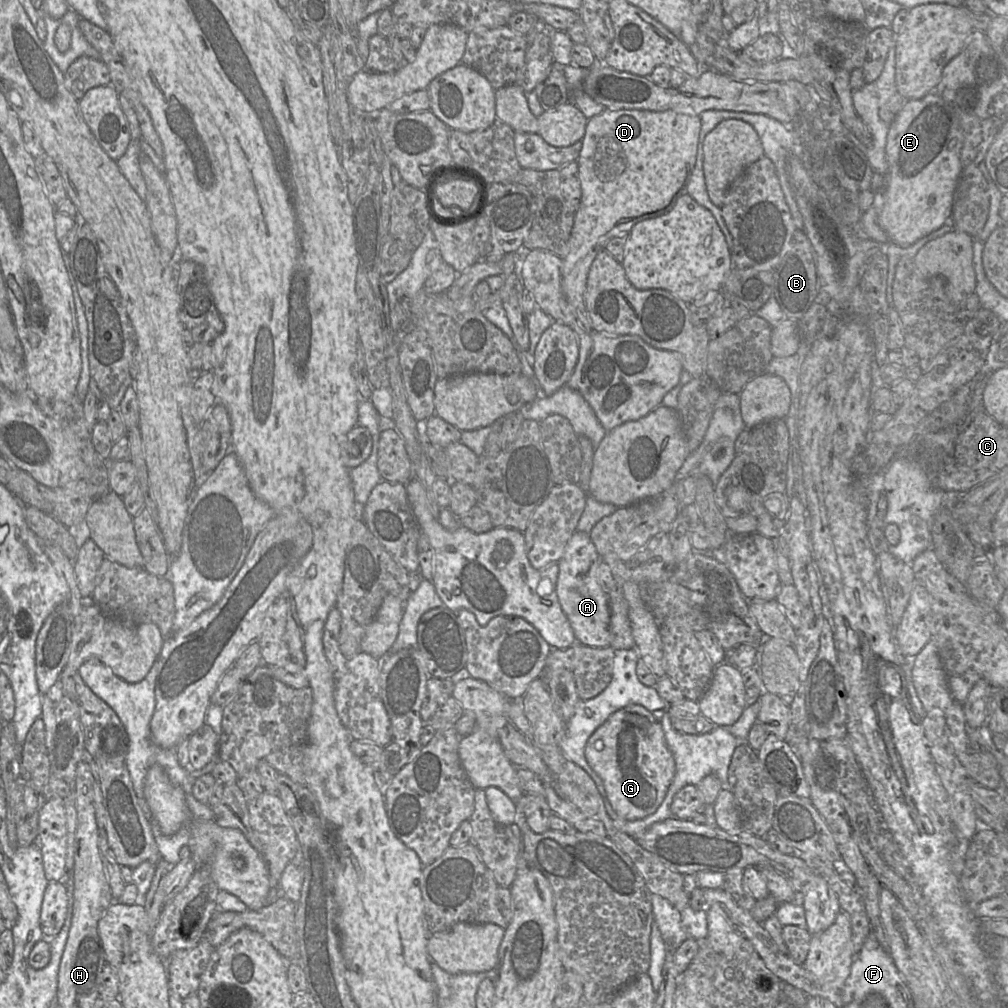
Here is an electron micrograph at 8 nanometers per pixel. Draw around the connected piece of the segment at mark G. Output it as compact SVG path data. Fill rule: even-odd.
M628 705L614 712L590 736L585 747L590 767L602 779L607 798L625 820L643 819L663 802L675 775L674 757L661 724L641 705Z

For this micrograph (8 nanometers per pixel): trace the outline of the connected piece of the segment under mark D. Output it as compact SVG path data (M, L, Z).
M604 109L601 114L588 119L582 139L582 149L577 159L577 177L581 184L582 197L575 213L567 251L562 259L563 293L585 331L595 331L585 304L587 276L592 262L612 238L627 236L636 223L668 213L677 199L686 193L696 162L700 128L699 116L673 110L656 112L637 109Z

